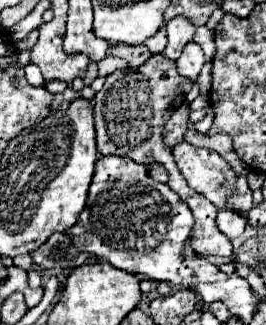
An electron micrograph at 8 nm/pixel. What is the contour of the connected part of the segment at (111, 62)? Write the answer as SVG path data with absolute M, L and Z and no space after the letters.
M106 55L104 59L96 61L98 65L98 75L100 77L106 77L108 73L116 71L116 69L122 69L122 67L128 67L128 63L124 59L118 59L118 57L112 57L112 55Z

